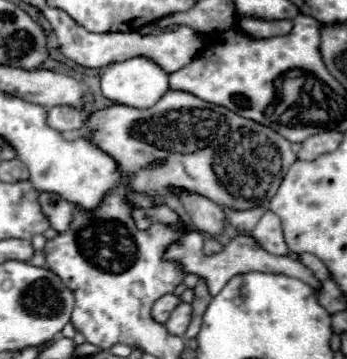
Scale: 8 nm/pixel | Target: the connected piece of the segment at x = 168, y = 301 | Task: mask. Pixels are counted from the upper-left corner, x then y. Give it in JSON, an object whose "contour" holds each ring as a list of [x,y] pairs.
{"contour":[[[173,293],[163,295],[163,297],[157,299],[157,303],[153,305],[153,311],[151,311],[153,319],[159,321],[159,323],[165,323],[165,321],[169,319],[171,311],[175,309],[175,305],[179,305],[179,303],[181,303],[181,297],[177,297],[177,295],[173,295]]]}

